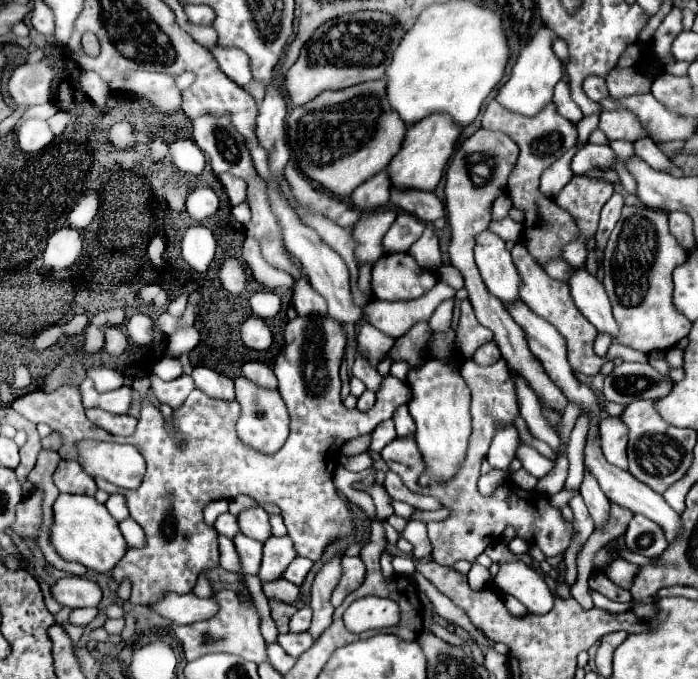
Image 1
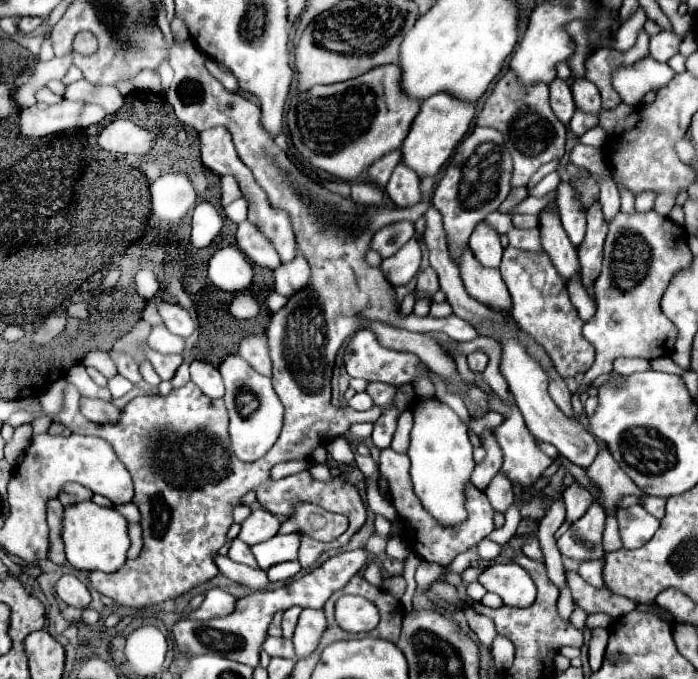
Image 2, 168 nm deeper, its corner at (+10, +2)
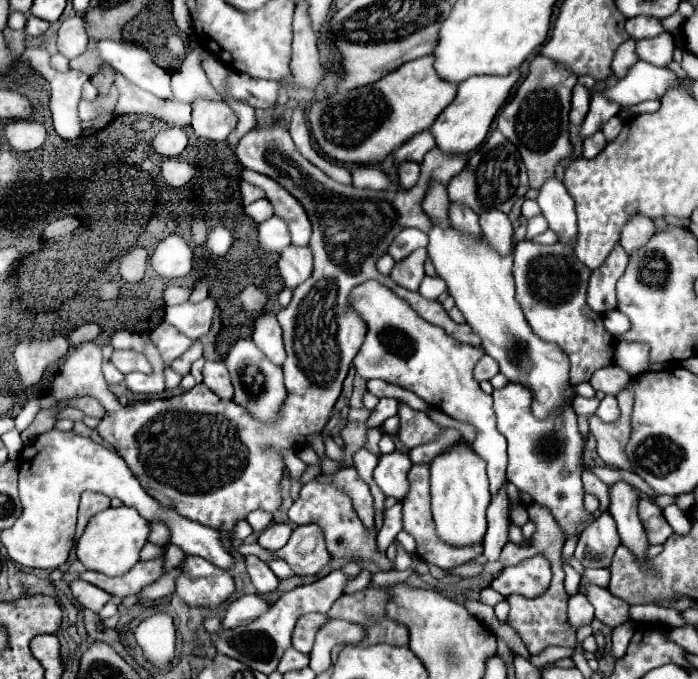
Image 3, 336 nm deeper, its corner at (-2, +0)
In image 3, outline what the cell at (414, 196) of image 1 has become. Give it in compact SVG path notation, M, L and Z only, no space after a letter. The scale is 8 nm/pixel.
M404 161L398 165L398 175L400 175L402 189L412 189L420 177L420 165L412 161Z

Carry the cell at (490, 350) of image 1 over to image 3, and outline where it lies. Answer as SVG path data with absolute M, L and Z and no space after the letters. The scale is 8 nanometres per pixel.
M484 355L484 357L476 363L476 367L474 367L474 379L476 379L476 381L492 379L496 373L498 373L498 365L496 365L496 361L494 361L492 357L488 357L488 355Z

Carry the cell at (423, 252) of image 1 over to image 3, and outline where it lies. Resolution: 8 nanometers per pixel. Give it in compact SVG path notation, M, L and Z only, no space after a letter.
M418 249L404 261L396 263L390 273L392 281L402 285L408 291L418 291L424 279L424 259L426 259L426 249Z

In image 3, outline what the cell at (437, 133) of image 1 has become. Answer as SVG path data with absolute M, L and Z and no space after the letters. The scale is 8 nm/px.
M516 67L506 77L470 77L468 81L460 83L456 99L438 115L438 119L430 127L430 131L436 139L436 145L444 153L470 153L472 149L476 149L484 141L484 137L492 125L492 119L496 117L498 109L508 99L510 91L516 85L516 81L520 79L520 75L522 75L520 69Z

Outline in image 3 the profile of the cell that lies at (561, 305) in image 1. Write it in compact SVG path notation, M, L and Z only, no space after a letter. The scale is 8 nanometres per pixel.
M522 241L514 253L514 279L516 279L516 301L532 327L532 331L544 341L556 343L570 359L570 383L578 385L588 381L590 375L612 363L614 337L604 329L602 319L596 311L588 309L586 289L590 269L576 257L572 245L558 241L554 245L538 245Z

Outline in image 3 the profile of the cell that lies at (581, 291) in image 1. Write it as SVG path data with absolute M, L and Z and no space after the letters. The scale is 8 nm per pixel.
M550 177L542 183L538 193L538 205L548 221L548 227L560 235L560 241L574 245L576 237L576 211L570 193L558 177Z

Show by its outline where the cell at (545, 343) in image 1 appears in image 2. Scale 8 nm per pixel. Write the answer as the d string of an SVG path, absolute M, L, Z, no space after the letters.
M466 249L460 259L460 275L470 297L478 299L488 307L508 307L508 313L512 311L512 297L504 287L500 271L482 267L472 257L470 249Z

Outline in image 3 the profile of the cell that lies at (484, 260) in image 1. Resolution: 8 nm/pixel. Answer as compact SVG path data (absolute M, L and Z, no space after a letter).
M488 209L488 213L480 213L480 227L498 253L504 255L510 251L512 225L506 213L500 213L498 209Z

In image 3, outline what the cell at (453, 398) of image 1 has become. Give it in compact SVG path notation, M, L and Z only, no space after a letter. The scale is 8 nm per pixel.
M456 445L438 455L430 465L430 493L438 537L452 547L480 545L486 533L486 509L490 505L484 459L468 445Z

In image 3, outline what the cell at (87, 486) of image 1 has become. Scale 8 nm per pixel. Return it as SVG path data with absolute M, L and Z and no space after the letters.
M82 493L82 501L80 501L80 509L78 509L78 527L76 527L76 539L82 537L90 517L94 517L96 513L104 511L110 507L110 499L106 495L100 493Z

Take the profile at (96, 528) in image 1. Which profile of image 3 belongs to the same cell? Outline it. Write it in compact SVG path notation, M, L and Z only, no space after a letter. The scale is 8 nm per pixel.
M124 505L118 509L110 507L106 511L100 511L96 517L92 517L84 535L76 543L76 555L80 563L90 571L98 571L108 577L124 575L138 563L140 549L148 541L148 535L150 535L150 523L142 519L136 513L136 509L130 509Z

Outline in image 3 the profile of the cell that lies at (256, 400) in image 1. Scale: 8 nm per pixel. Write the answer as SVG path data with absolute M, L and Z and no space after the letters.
M240 339L238 343L234 343L228 351L226 357L226 367L230 371L230 379L234 385L234 399L238 405L246 407L256 419L268 423L268 421L276 421L278 419L278 411L286 399L286 389L284 389L284 381L282 381L282 367L280 365L272 365L272 361L268 361L268 357L264 357L264 353L260 353L260 349L256 347L256 343L252 339Z

